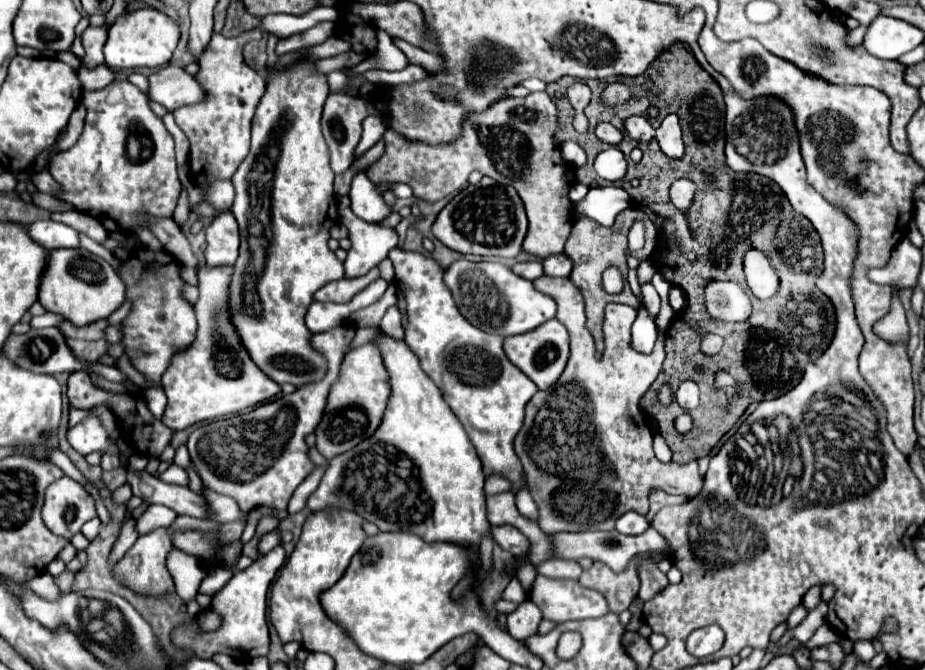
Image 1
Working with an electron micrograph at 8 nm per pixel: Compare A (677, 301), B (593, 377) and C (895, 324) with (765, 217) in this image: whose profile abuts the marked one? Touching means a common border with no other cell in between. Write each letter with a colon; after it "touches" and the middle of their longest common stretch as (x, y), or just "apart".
A: touches (684, 294)
B: touches (653, 382)
C: apart

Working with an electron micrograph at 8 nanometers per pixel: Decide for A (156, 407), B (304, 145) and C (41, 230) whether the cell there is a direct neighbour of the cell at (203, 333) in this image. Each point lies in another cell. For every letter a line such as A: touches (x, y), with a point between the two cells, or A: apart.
A: touches (166, 401)
B: touches (240, 336)
C: apart

